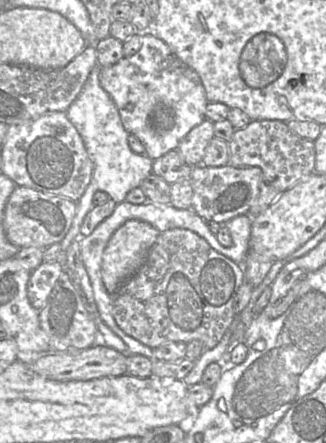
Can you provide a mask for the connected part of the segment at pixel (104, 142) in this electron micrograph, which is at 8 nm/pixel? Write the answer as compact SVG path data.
M95 65L82 91L67 109L69 121L80 134L87 152L94 164L92 179L82 197L76 202L76 215L70 230L60 242L61 250L65 253L62 262L59 262L65 271L65 256L71 243L81 236L80 228L86 215L95 207L93 196L98 191L107 193L111 200L117 204L125 201L127 194L134 188L138 188L141 182L152 173L153 160L146 154L134 153L129 144L129 133L125 130L118 109L110 95L100 85L100 65Z

